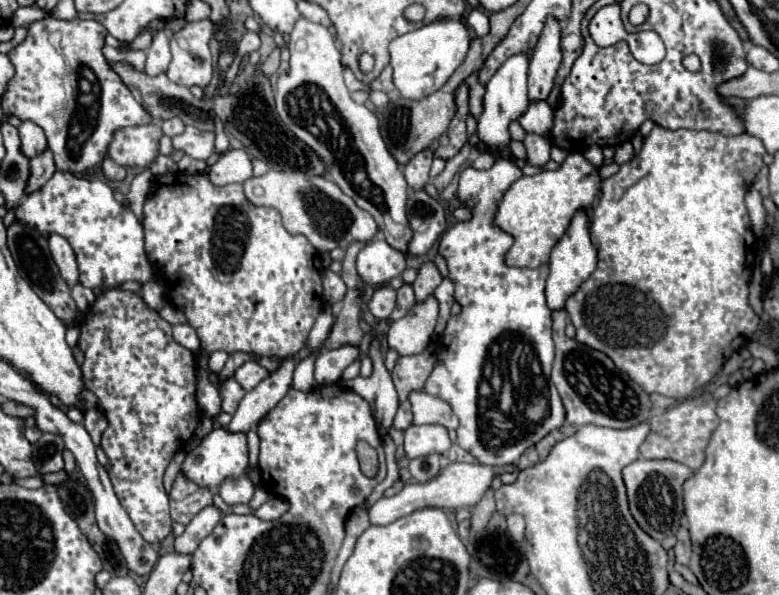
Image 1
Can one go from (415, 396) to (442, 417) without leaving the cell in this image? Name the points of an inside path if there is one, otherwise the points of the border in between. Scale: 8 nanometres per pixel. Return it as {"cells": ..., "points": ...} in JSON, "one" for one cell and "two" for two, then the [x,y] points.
{"cells":"one","points":[[429,411]]}

